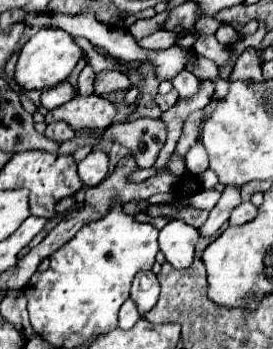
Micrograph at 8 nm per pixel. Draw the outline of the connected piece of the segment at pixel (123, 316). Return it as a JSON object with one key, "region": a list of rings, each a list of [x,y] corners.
{"region":[[[130,298],[122,304],[118,313],[118,328],[129,330],[140,319],[138,306],[130,302]]]}

